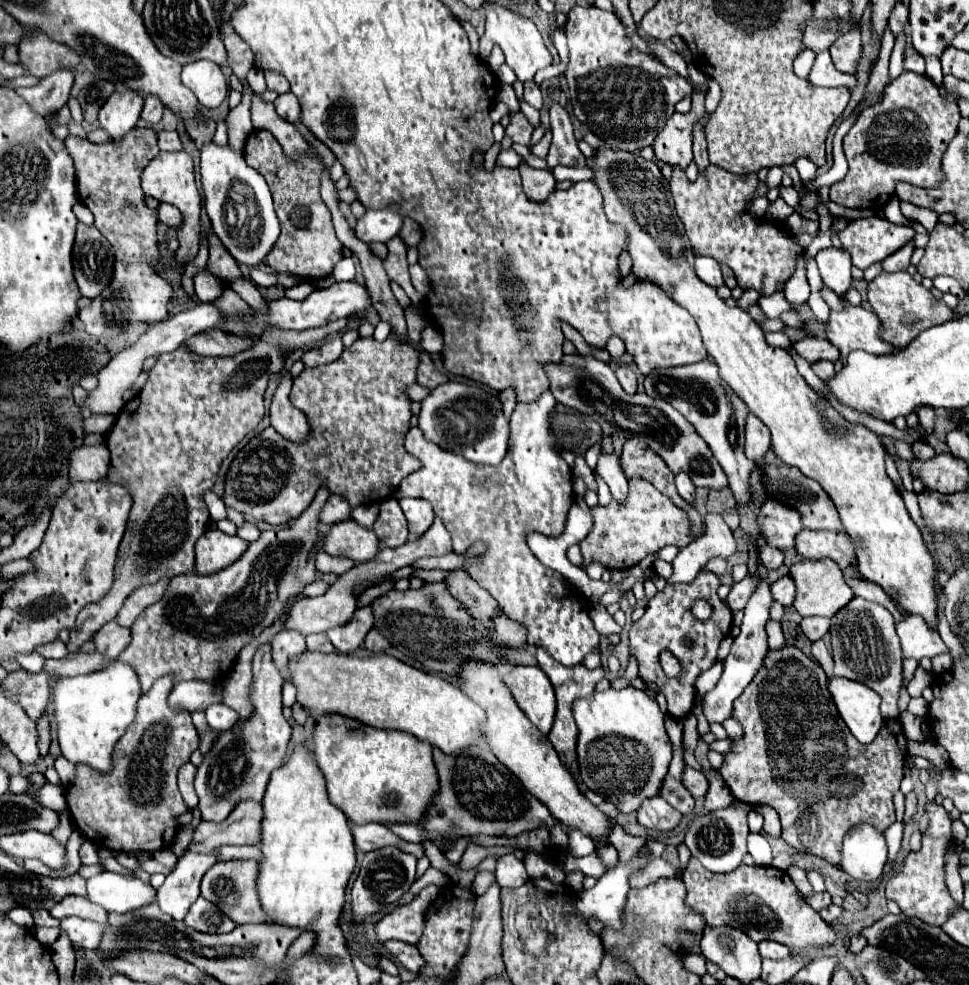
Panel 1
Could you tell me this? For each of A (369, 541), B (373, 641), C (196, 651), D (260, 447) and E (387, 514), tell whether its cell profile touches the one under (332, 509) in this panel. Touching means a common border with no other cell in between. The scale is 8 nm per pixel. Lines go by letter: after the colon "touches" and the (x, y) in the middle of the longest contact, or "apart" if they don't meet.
A: touches (340, 522)
B: apart
C: touches (323, 507)
D: touches (346, 497)
E: apart

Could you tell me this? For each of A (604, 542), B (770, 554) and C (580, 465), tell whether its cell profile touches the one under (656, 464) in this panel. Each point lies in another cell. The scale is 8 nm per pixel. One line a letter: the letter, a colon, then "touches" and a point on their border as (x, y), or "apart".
A: touches (669, 498)
B: apart
C: apart

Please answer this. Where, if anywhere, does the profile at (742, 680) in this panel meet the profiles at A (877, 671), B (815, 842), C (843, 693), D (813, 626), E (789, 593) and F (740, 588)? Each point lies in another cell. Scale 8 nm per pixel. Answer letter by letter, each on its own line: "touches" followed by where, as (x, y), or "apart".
A: apart
B: touches (749, 681)
C: apart
D: apart
E: touches (771, 593)
F: touches (749, 598)

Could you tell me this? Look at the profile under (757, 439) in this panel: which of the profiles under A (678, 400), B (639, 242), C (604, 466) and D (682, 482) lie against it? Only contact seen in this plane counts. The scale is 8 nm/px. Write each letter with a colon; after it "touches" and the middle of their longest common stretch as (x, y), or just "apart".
A: touches (744, 442)
B: touches (765, 426)
C: apart
D: apart

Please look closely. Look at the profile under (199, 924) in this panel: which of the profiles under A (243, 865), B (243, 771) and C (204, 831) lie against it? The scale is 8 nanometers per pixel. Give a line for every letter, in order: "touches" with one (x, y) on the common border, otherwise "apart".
A: touches (219, 909)
B: apart
C: apart

